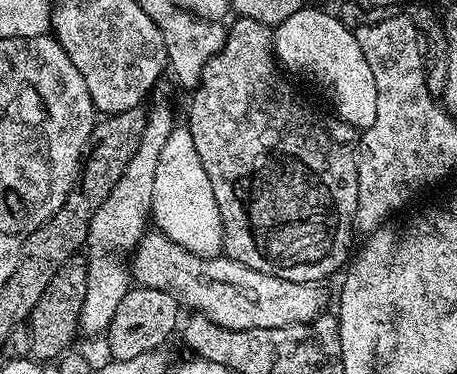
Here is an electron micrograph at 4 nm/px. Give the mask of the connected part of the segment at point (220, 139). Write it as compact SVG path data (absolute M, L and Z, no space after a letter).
M240 17L232 21L223 49L207 61L199 85L192 92L187 120L195 153L199 153L203 169L207 169L207 181L211 181L215 205L219 205L224 254L271 277L321 283L328 275L340 272L351 255L349 246L355 236L359 205L358 128L344 123L336 114L324 115L308 107L297 96L296 89L288 83L290 80L279 70L270 28Z

